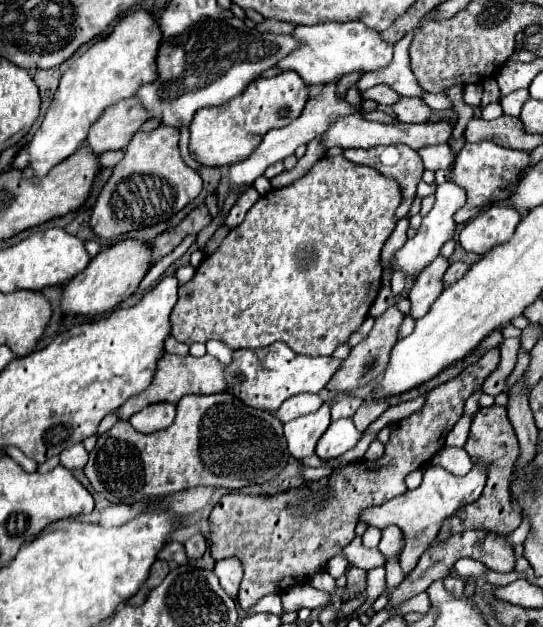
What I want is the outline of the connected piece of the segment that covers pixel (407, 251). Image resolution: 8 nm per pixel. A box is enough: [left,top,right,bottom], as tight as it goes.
[394,181,466,275]

